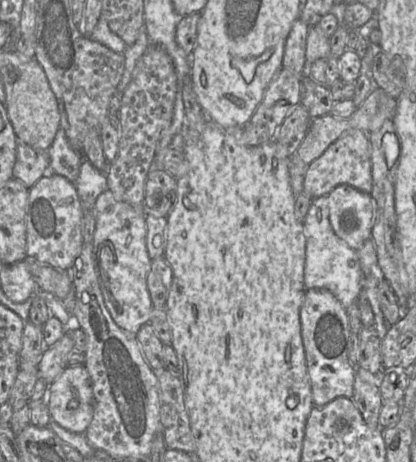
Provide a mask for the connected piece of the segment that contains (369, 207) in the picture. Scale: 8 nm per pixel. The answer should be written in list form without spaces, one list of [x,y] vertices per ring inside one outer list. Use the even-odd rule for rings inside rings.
[[[340,184],[328,194],[329,219],[335,234],[358,250],[371,238],[376,217],[371,194]]]

